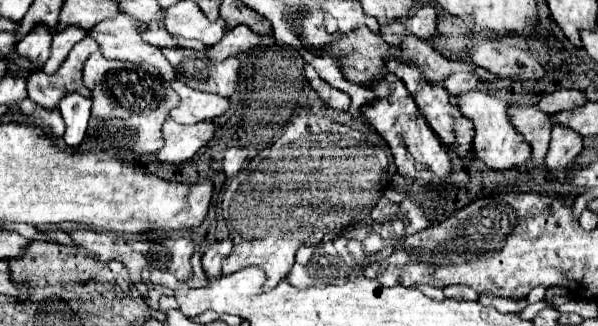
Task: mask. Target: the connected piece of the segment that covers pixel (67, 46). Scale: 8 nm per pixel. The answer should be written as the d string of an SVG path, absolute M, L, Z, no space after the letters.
M65 28L65 32L59 32L57 36L53 36L53 44L51 44L51 56L43 66L45 74L53 74L59 70L59 66L63 64L63 60L67 58L69 50L85 38L85 30L81 28Z

